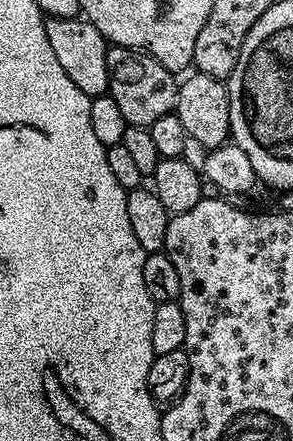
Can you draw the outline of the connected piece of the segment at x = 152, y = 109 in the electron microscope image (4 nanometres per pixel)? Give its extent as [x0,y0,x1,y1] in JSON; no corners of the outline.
[106,46,178,129]

